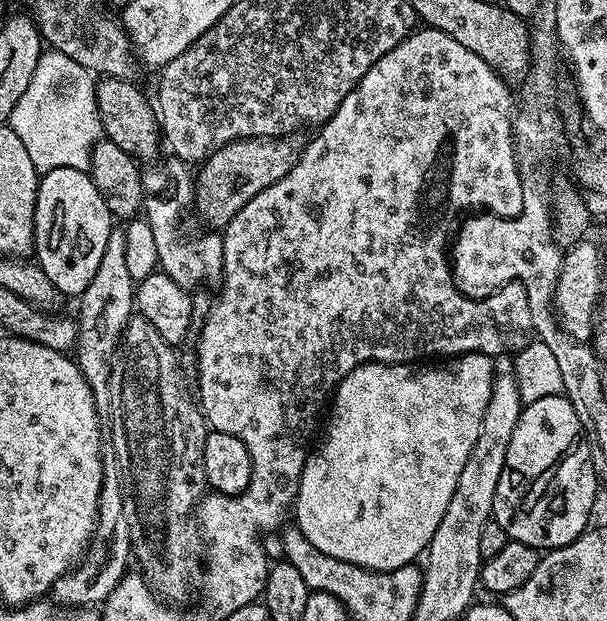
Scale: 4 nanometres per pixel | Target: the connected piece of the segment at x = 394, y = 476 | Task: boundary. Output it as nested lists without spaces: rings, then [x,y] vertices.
[[[462,354],[447,364],[409,364],[407,362],[367,362],[358,368],[354,368],[354,372],[350,372],[345,376],[338,385],[330,399],[330,413],[328,418],[328,435],[324,438],[324,443],[320,447],[317,445],[315,449],[308,455],[308,459],[304,462],[302,468],[302,476],[298,484],[298,492],[296,493],[296,505],[294,507],[294,518],[296,514],[295,525],[304,534],[306,541],[309,541],[314,548],[318,548],[318,552],[325,553],[326,556],[332,556],[337,560],[349,562],[350,564],[361,566],[363,569],[376,571],[392,571],[400,569],[403,566],[413,565],[427,551],[430,540],[434,536],[434,532],[438,529],[438,524],[442,524],[442,515],[446,512],[446,504],[450,504],[450,496],[454,496],[454,488],[458,484],[458,476],[462,476],[462,467],[466,465],[466,456],[470,456],[470,448],[474,448],[474,440],[478,440],[478,428],[482,428],[482,416],[486,416],[486,404],[490,404],[490,392],[492,386],[496,382],[498,367],[495,366],[493,355],[490,354]]]

